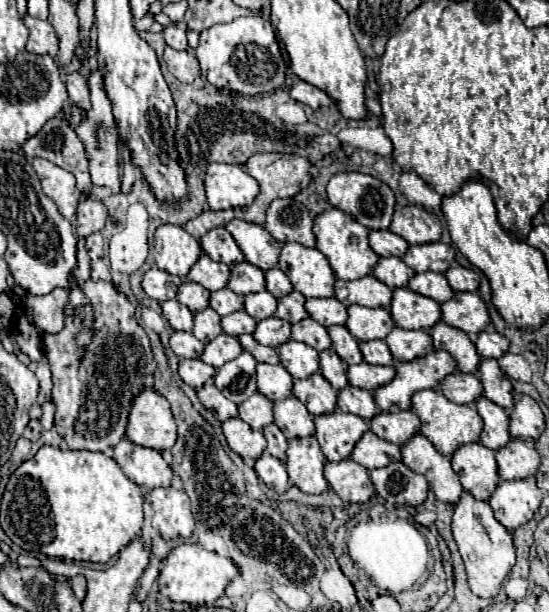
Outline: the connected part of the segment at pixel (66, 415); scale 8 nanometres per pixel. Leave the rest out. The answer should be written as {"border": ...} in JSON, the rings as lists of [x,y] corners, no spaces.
{"border":[[[84,282],[84,292],[94,306],[94,326],[96,336],[88,346],[82,360],[76,354],[76,332],[80,322],[76,318],[66,318],[66,326],[60,334],[42,334],[44,354],[52,370],[52,400],[56,404],[54,428],[64,438],[70,450],[94,450],[106,452],[114,448],[124,436],[128,422],[128,408],[132,396],[140,392],[146,382],[152,382],[152,372],[156,362],[152,358],[148,334],[134,318],[134,306],[124,294],[120,294],[108,282]]]}

